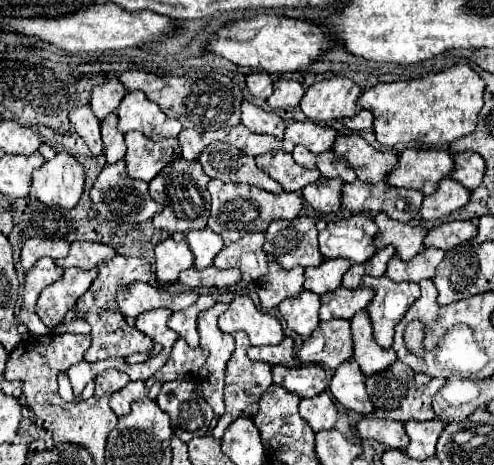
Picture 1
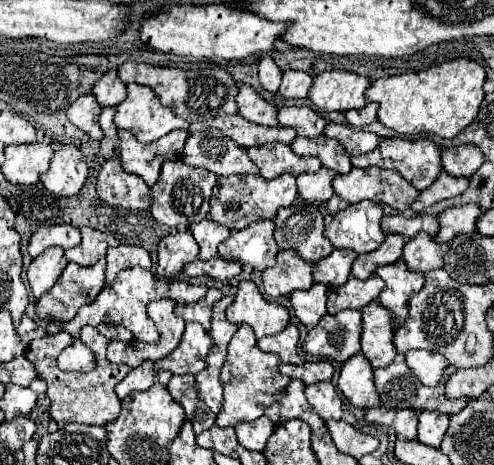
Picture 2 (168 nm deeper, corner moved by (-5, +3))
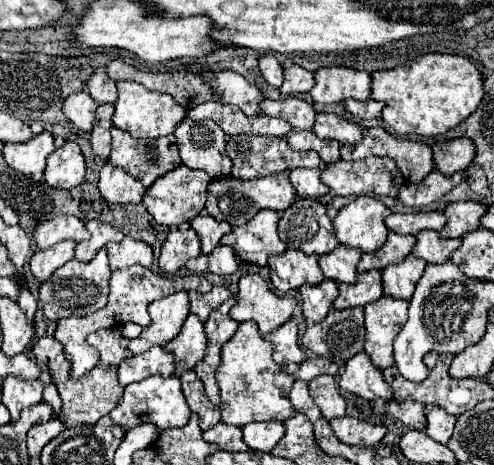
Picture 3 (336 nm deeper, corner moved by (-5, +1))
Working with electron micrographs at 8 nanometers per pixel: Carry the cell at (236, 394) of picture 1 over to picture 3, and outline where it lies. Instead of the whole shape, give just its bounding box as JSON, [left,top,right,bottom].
[216,322,296,428]

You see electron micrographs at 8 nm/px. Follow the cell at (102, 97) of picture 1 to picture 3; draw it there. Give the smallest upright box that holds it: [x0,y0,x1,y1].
[86,68,118,104]

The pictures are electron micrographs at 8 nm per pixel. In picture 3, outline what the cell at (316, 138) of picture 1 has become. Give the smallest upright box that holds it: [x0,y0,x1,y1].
[260,98,316,130]

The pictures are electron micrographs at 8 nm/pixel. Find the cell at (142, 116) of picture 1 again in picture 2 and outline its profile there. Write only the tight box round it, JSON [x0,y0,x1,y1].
[114,84,188,142]

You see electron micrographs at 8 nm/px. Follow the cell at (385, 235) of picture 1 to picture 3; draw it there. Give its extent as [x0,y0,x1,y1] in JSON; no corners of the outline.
[386,212,446,236]

